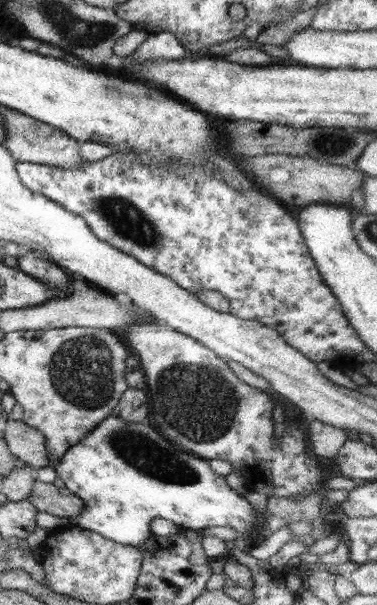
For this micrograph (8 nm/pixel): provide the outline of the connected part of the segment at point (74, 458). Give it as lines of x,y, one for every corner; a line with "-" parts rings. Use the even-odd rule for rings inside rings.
112,412
112,414
103,419
101,423
98,423
79,443
72,445
65,452
65,455
60,457
59,462
54,466
54,470
57,473
56,477
62,479
66,488
74,494
77,494
84,503
83,511
77,517
69,517
66,526
77,526
89,531
95,531
104,535
107,539
121,543
121,545
140,547
140,545
153,534
150,530
150,523
157,518
166,519
175,525
179,525
181,528
189,528
198,532
207,529
207,527
219,527
220,529
231,527
231,529
235,529
238,533
238,537
243,538
255,527
255,521
257,521
257,516
251,503
247,501
244,495
239,494
237,490
227,484
225,476
220,476
213,472
213,469
209,466
209,460
194,456
182,450
174,443
171,443
153,423
127,422
116,412

